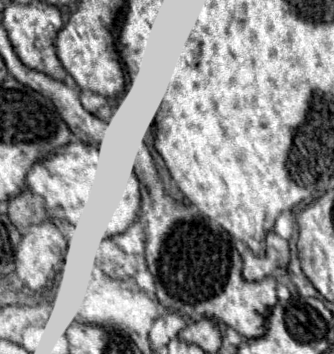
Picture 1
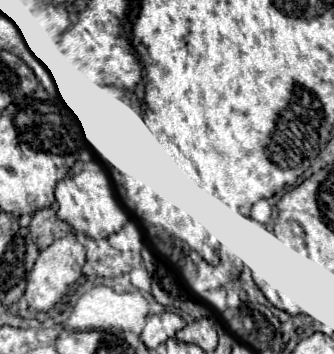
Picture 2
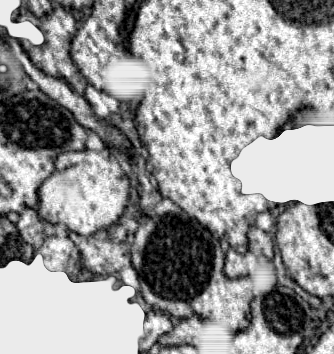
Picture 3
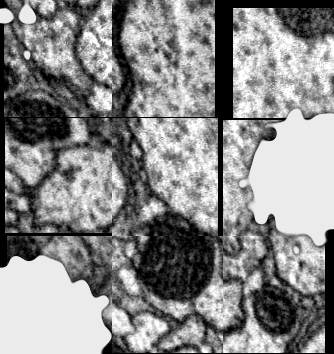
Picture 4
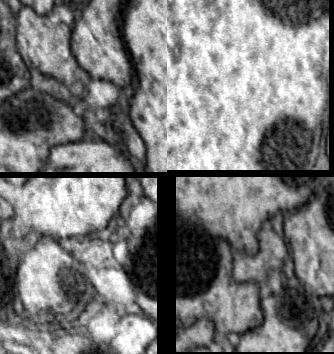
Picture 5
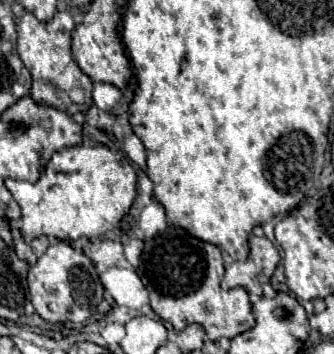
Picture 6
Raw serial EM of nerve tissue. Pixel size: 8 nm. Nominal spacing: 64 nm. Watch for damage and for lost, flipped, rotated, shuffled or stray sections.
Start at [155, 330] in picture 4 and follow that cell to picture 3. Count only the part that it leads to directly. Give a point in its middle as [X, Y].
[150, 326]

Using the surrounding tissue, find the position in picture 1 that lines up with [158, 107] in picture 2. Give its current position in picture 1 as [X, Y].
[168, 125]

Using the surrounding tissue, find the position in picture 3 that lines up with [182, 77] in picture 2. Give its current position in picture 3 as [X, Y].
[182, 90]

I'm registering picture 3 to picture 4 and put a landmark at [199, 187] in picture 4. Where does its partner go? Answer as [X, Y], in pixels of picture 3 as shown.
[204, 188]

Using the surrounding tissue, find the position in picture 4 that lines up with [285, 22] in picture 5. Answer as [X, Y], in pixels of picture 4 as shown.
[301, 38]

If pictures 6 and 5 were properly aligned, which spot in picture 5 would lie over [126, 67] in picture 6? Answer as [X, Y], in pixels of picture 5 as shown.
[125, 61]

